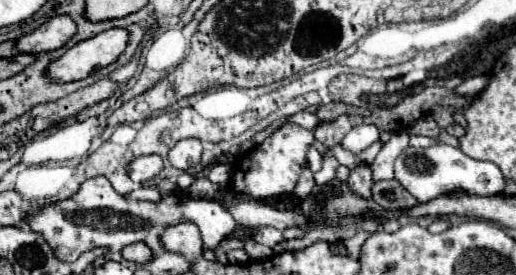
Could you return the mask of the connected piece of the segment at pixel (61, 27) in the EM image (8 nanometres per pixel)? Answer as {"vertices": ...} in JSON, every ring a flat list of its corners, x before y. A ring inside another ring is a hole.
{"vertices":[[55,16,39,26,35,32,25,34,17,40,19,52,41,54,65,46,77,32,77,24,71,16]]}

